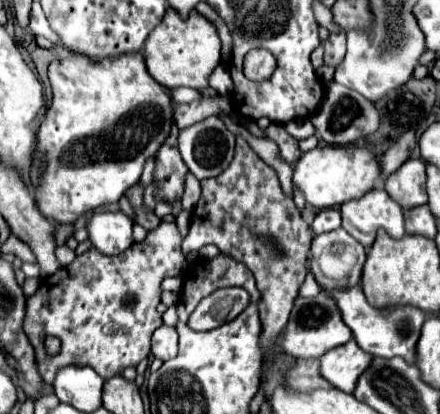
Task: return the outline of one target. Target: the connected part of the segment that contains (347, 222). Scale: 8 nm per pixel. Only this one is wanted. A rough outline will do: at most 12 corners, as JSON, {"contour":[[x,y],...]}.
{"contour":[[373,189],[339,211],[341,227],[365,251],[379,227],[405,235],[403,209]]}

